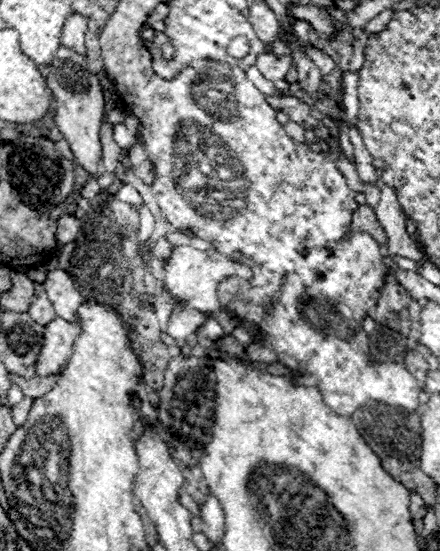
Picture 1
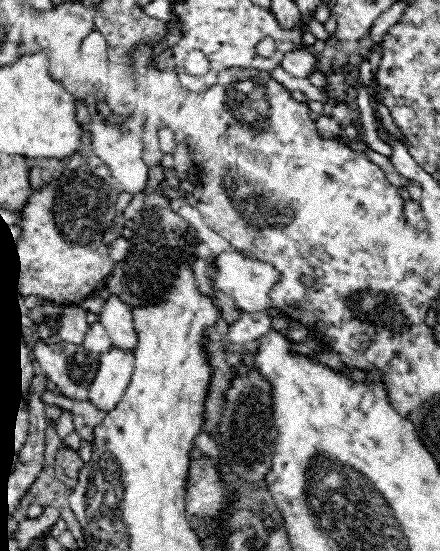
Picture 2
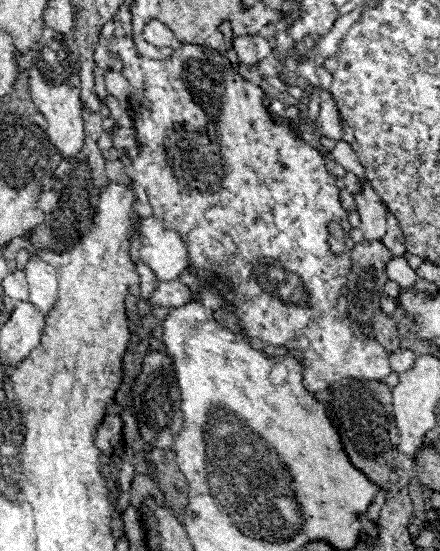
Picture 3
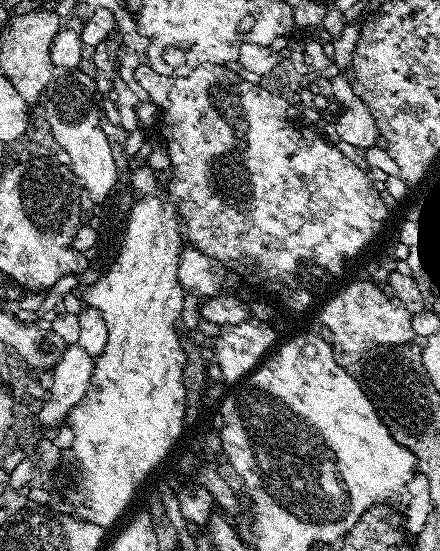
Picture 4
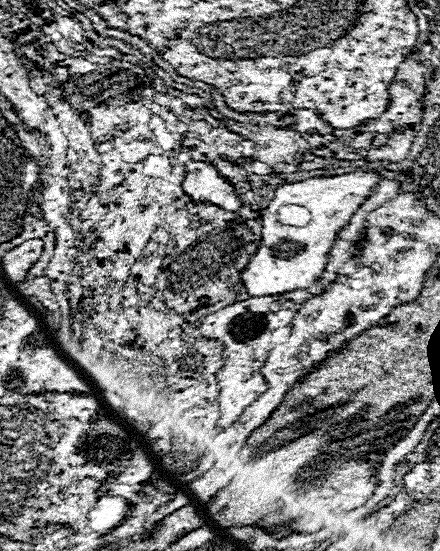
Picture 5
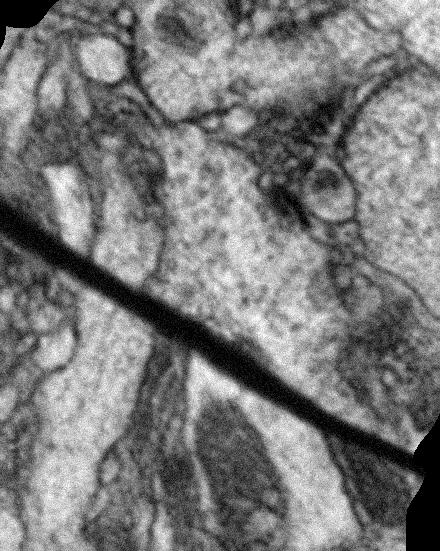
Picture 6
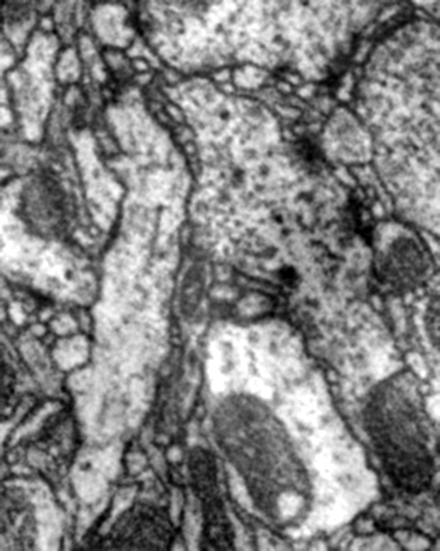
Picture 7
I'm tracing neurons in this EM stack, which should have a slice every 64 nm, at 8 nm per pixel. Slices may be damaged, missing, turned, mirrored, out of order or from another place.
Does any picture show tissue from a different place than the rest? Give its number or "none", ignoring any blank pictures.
5

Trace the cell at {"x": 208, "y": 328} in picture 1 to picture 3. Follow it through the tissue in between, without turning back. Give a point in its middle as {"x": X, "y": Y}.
{"x": 266, "y": 473}

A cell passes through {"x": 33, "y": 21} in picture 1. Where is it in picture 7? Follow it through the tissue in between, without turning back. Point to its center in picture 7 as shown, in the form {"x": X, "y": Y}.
{"x": 33, "y": 83}

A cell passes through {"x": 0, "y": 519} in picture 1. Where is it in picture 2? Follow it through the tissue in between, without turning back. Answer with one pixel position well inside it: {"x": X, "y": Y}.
{"x": 67, "y": 541}

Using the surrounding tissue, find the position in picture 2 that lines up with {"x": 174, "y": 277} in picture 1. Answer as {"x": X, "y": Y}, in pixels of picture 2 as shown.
{"x": 227, "y": 285}

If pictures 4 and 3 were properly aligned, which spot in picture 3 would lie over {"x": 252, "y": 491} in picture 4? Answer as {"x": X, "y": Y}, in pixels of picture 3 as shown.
{"x": 197, "y": 493}

